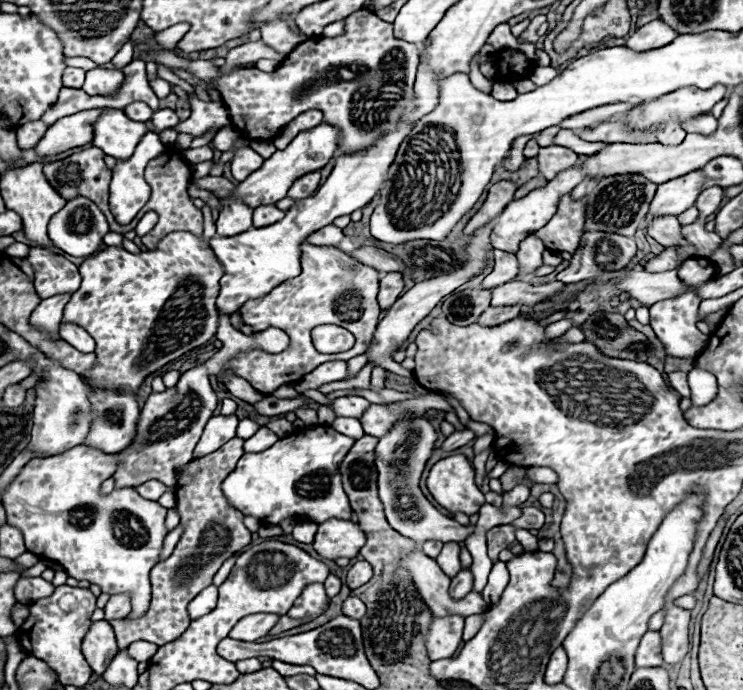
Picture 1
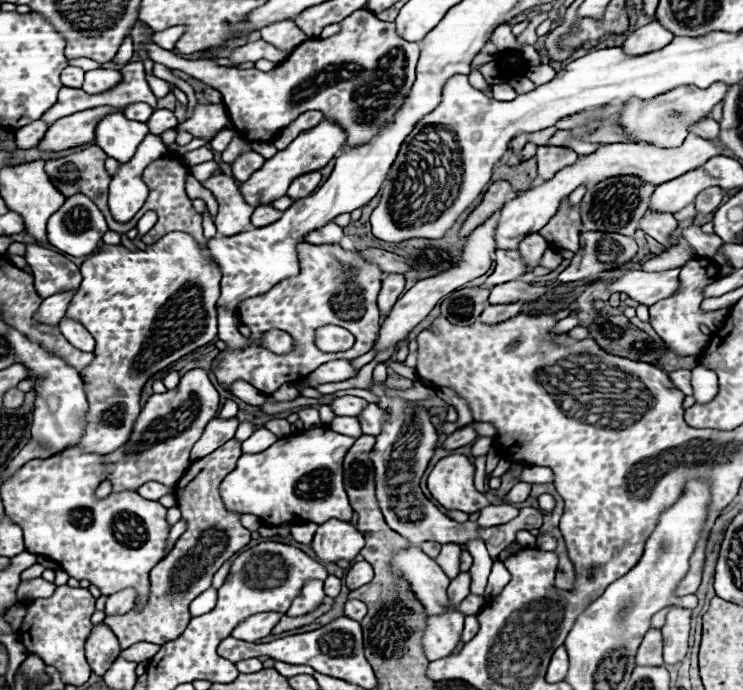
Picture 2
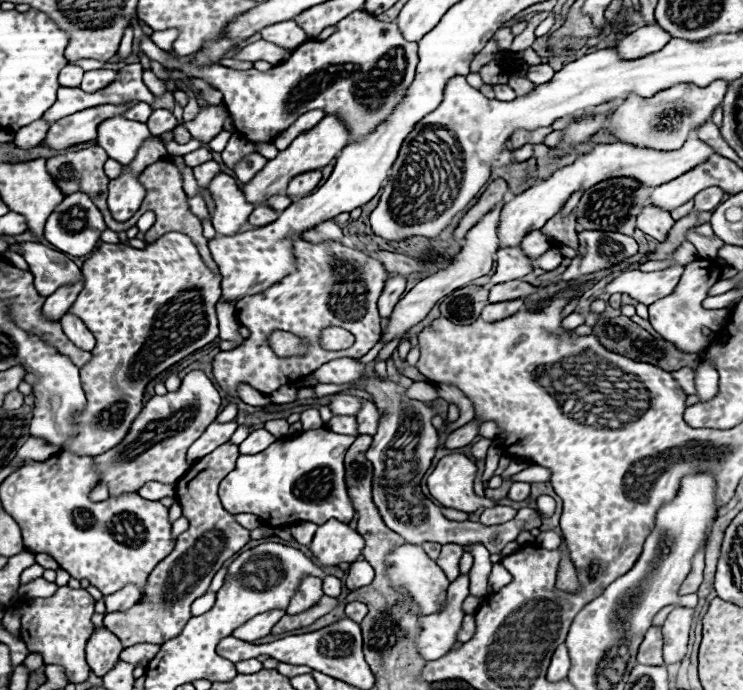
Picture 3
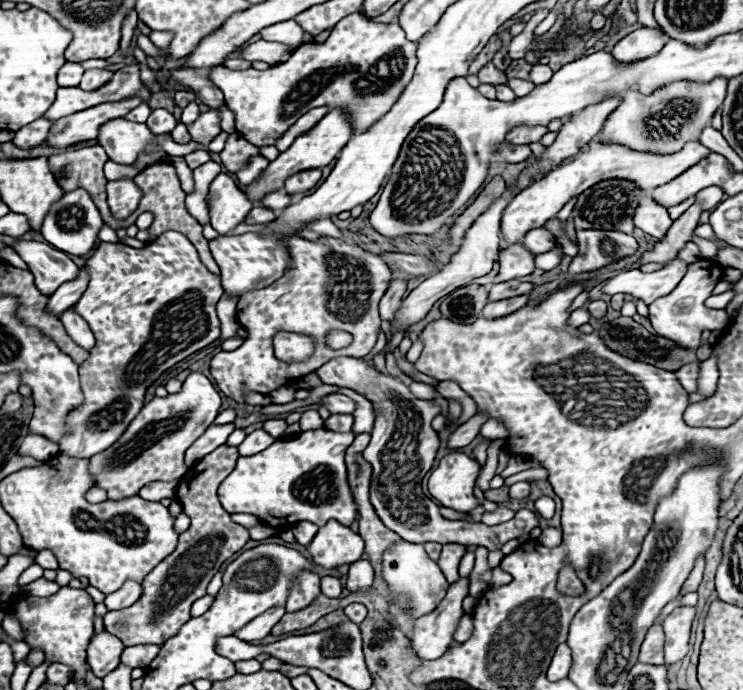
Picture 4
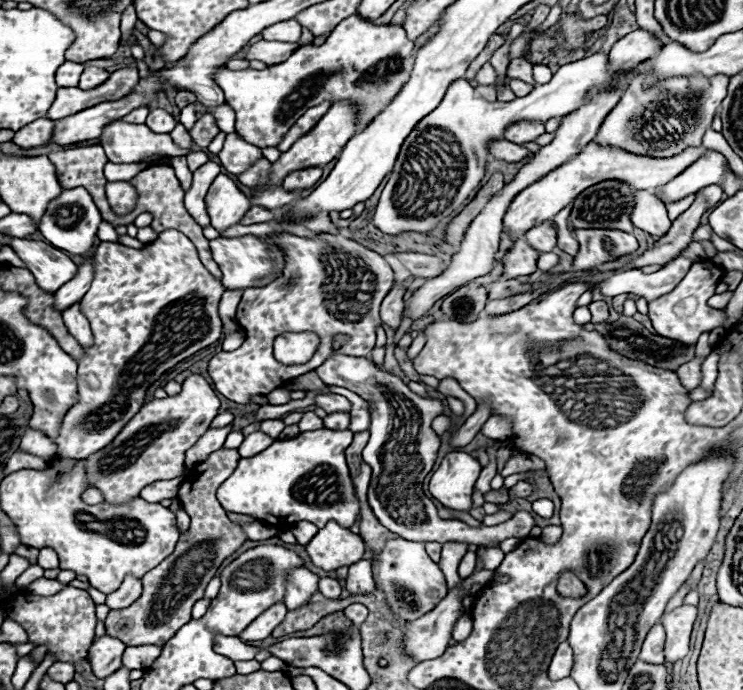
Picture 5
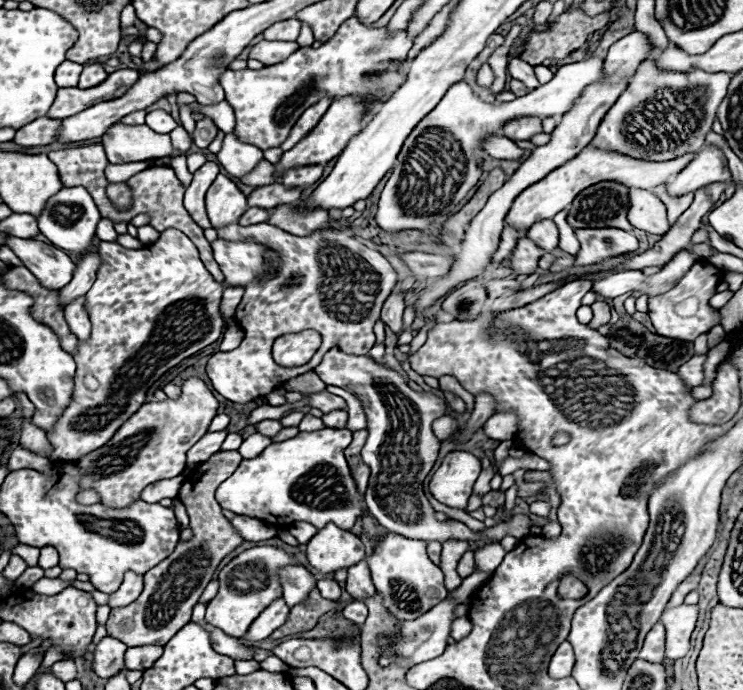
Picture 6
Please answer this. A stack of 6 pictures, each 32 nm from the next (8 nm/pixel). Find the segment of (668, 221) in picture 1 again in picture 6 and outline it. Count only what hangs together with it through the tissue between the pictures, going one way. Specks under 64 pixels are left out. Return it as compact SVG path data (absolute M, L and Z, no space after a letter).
M630 188L630 210L628 220L634 228L644 230L648 234L666 234L668 220L666 220L666 206L648 190Z

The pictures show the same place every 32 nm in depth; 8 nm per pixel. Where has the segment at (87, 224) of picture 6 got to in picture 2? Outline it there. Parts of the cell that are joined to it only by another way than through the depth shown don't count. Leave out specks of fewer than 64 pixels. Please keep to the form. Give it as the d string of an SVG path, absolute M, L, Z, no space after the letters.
M74 194L74 196L66 198L66 202L60 206L60 210L56 210L50 216L48 226L46 226L46 236L48 236L48 242L64 254L88 256L100 246L102 234L106 230L108 230L106 220L104 220L102 212L96 208L96 204L90 198L86 198L84 194Z

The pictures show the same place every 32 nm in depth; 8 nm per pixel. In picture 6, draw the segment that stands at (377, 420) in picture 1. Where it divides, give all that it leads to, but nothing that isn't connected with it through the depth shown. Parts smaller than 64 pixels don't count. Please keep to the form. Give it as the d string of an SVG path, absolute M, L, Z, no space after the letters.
M326 386L326 391L341 396L348 405L348 424L346 428L356 432L356 430L362 430L366 428L366 416L362 412L362 406L358 402L358 398L354 394L335 386Z

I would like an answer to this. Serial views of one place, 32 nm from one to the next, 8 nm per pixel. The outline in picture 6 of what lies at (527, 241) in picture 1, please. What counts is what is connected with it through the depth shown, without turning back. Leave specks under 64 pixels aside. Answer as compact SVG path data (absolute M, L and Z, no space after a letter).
M544 220L544 222L536 222L534 226L530 226L528 230L528 238L536 244L542 246L546 252L552 252L558 246L558 226L554 224L554 220Z

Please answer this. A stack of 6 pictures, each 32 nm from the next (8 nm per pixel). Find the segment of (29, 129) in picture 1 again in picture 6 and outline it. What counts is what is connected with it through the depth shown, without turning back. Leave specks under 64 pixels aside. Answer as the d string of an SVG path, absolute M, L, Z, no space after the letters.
M42 116L26 126L22 126L16 136L14 142L20 146L44 146L44 144L52 144L58 140L58 126L60 120Z

